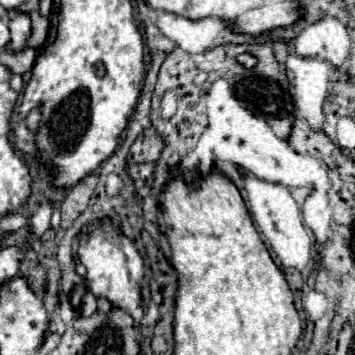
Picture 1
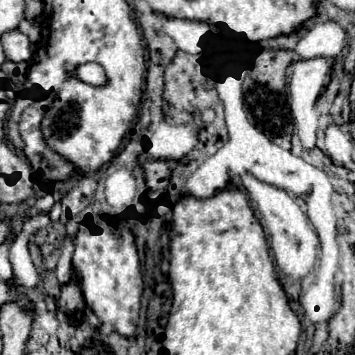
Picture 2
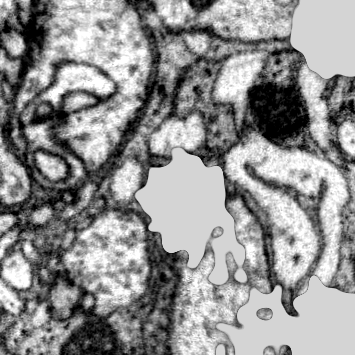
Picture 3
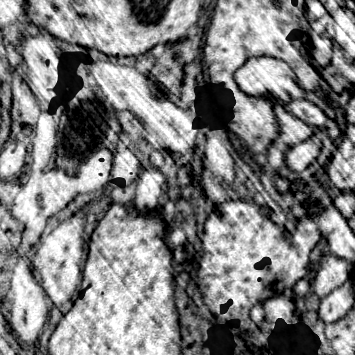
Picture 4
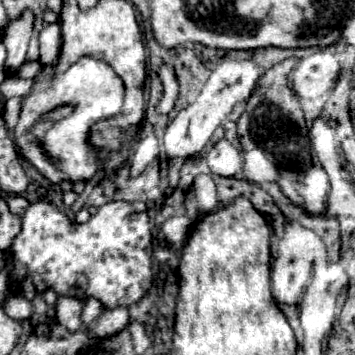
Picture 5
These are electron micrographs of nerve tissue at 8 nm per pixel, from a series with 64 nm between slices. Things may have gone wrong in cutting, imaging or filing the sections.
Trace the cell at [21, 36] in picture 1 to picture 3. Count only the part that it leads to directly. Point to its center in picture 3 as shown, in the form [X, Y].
[16, 44]

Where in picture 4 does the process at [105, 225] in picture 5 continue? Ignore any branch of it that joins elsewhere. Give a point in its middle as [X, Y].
[242, 261]

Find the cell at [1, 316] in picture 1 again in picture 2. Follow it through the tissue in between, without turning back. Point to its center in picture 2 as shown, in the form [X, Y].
[15, 326]

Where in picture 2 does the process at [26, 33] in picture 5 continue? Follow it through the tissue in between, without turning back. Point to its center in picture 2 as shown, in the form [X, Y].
[7, 10]

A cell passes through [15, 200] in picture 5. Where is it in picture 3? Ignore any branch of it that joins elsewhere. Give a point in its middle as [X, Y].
[5, 221]

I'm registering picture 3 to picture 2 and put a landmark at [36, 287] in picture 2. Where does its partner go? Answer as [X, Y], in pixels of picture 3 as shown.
[27, 283]

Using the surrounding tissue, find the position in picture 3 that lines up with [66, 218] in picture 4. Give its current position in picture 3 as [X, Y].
[297, 209]

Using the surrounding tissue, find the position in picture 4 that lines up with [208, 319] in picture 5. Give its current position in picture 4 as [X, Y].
[142, 321]

